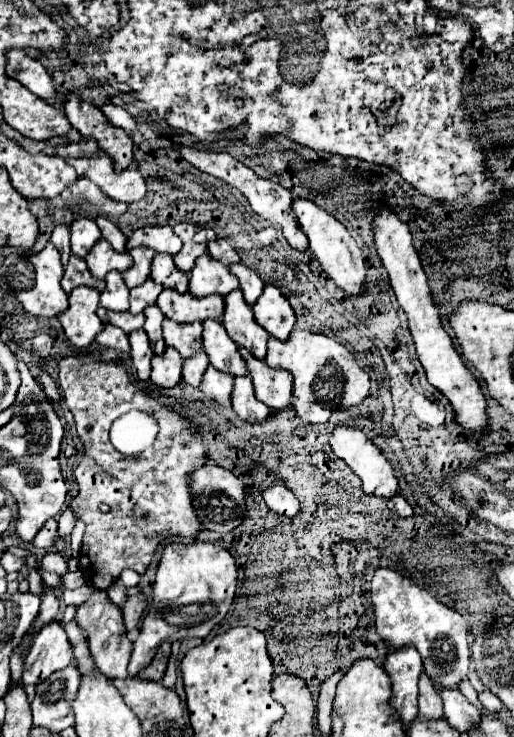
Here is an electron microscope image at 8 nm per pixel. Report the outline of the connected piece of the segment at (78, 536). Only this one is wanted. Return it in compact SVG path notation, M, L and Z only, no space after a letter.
M78 519L75 523L74 529L71 533L70 546L71 556L78 557L80 555L82 539L85 532L85 524L81 519Z

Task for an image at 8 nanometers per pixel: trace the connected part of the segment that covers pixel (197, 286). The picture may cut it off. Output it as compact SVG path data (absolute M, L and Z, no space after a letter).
M202 255L196 259L196 265L190 271L188 289L196 297L206 297L212 293L228 295L238 287L238 279L230 275L228 267L214 259L212 255Z

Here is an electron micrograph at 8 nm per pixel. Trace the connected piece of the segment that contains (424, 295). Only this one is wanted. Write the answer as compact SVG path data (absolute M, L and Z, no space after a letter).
M380 209L374 219L374 241L378 247L378 255L390 275L390 285L396 293L396 299L404 313L408 315L410 331L416 343L418 359L426 371L428 383L438 389L454 407L454 421L468 431L470 435L484 437L488 433L488 417L486 417L486 397L482 395L482 389L476 381L476 377L470 373L470 369L460 359L458 351L454 349L454 343L450 335L444 331L440 321L440 311L432 299L428 277L422 269L420 257L412 245L410 229L406 223L402 223L390 209Z

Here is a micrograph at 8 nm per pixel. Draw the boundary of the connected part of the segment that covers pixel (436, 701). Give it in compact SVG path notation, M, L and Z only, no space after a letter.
M422 673L420 675L420 717L432 719L432 717L442 717L442 697L438 695L432 679Z

